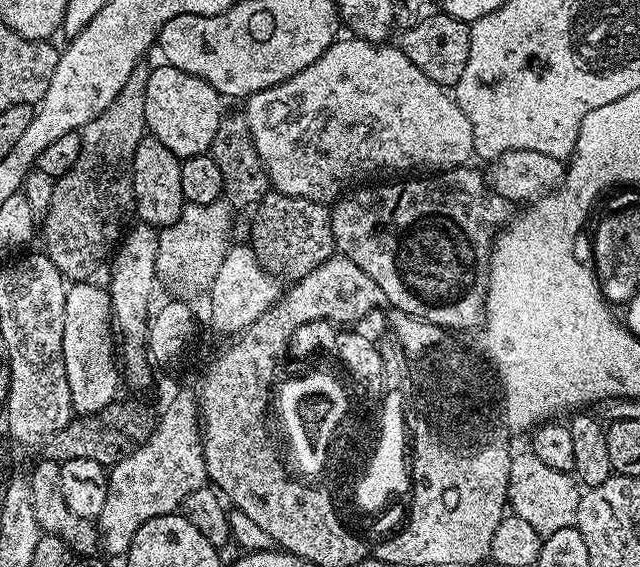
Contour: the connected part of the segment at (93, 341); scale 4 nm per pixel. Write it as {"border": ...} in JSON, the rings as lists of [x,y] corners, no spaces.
{"border":[[[76,281],[66,293],[66,326],[62,329],[62,357],[66,361],[66,381],[70,381],[72,410],[77,416],[93,415],[106,405],[117,402],[116,395],[122,388],[122,371],[118,366],[118,355],[114,350],[114,324],[109,294],[103,286],[93,281]]]}

